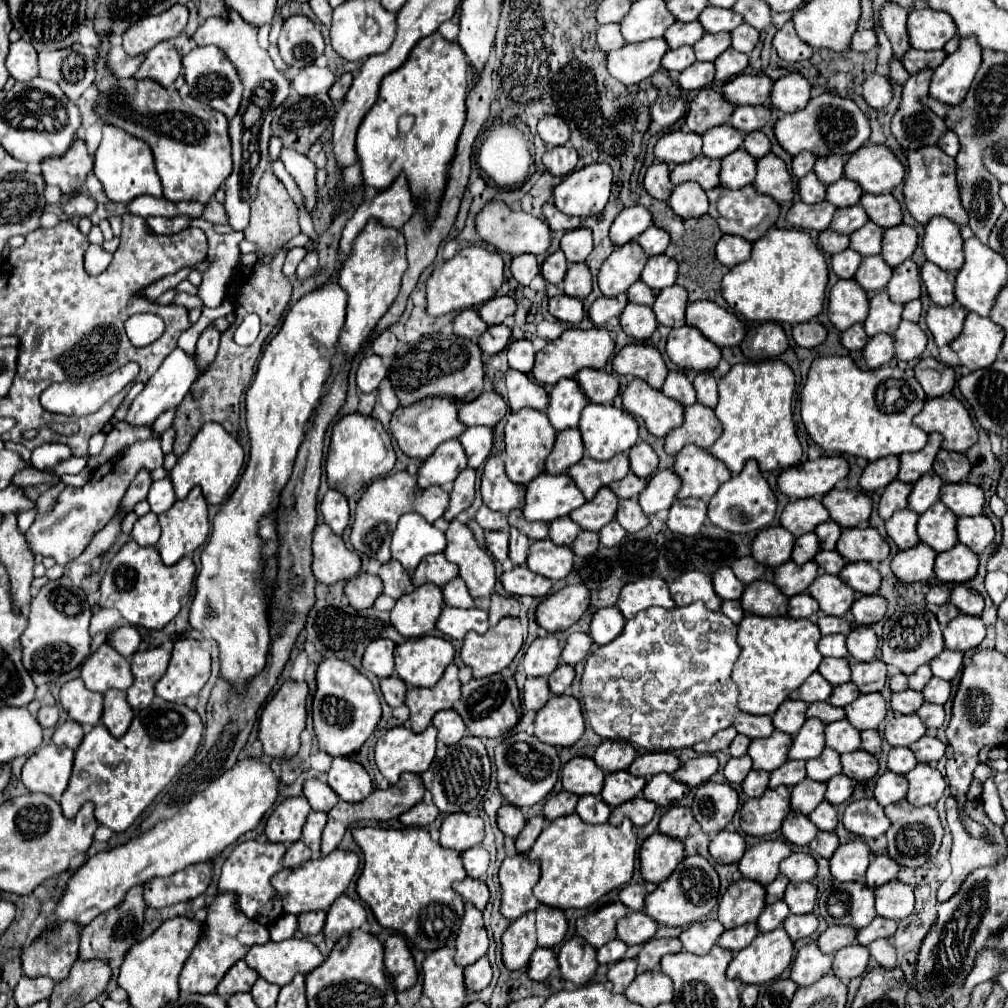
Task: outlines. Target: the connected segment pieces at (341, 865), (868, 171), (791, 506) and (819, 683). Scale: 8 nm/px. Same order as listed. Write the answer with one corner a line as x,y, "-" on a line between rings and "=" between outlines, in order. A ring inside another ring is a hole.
336,849
330,855
308,861
296,869
282,869
278,875
272,877
272,887
282,897
282,905
284,905
286,913
300,915
304,911
318,911
318,909
326,911
346,891
350,879
358,871
358,865
360,863
358,863
356,853
=
866,143
846,161
844,177
860,183
866,193
876,195
902,183
904,167
888,147
=
814,497
788,503
780,515
782,527
788,529
794,537
800,537
808,531
814,531
816,525
820,525
828,519
830,519
830,515
828,515
826,507
=
814,671
804,683
802,687
798,687
796,691
792,691
790,699
804,701
804,703
814,703
814,701
826,701
830,697
832,685
818,673

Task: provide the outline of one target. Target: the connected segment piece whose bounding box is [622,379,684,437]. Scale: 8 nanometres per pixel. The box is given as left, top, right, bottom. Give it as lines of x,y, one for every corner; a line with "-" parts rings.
634,379
622,393
622,403
626,407
628,413
636,415
636,417
642,417
642,421
646,423
648,431
654,435
654,437
664,437
670,429
678,427
678,423
682,423
684,419
684,407
680,403
676,403
674,399
668,399
664,397
662,391
656,391
652,387
648,387
648,383
644,383
642,379

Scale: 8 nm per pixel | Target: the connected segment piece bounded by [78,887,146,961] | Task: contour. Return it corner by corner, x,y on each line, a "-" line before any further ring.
132,887
128,891
128,899
120,903
120,907
114,907
108,911
108,915
100,915
100,919
94,919
88,927
80,929
80,959
102,959
102,961
112,961
120,955
126,955
132,945
138,943
140,933
142,933
142,923
144,923
144,909
146,903
142,899
142,887

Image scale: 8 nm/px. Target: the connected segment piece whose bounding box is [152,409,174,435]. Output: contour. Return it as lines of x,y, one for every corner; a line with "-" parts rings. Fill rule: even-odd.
168,409
166,413
162,413
162,415
156,419
156,423
154,423
152,427
156,427
156,433
160,435
162,431
166,431
166,429
172,425
172,421
174,421
174,409

